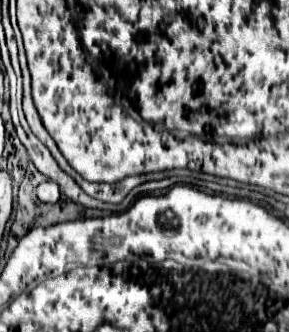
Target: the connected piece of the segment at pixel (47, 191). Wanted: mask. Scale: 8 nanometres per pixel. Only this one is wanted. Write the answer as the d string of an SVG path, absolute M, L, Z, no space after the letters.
M43 182L43 184L39 184L37 186L37 196L39 196L39 200L41 202L47 202L47 204L55 204L55 202L59 202L59 186L55 184L55 182Z

